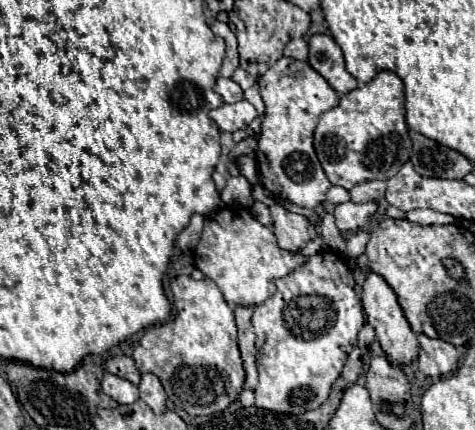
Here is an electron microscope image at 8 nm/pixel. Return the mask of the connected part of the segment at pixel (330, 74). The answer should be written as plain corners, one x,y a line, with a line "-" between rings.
325,34
311,36
307,60
339,94
347,94
357,88
357,80
347,72
343,52
331,36

